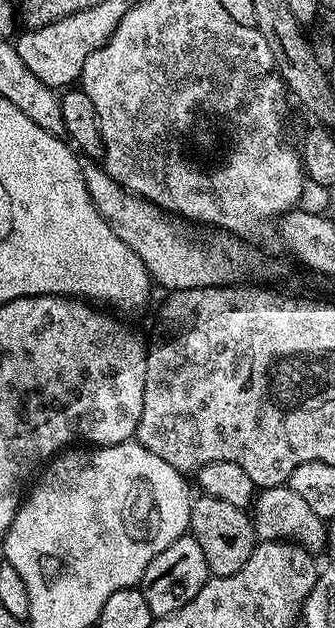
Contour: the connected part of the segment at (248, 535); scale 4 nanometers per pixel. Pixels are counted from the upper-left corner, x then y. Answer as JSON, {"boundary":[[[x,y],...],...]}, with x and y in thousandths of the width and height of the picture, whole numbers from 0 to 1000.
{"boundary":[[[579,791],[564,809],[561,849],[588,861],[594,873],[606,873],[606,892],[618,892],[633,919],[701,917],[701,911],[737,898],[755,871],[773,861],[758,826],[746,820],[740,825],[731,812],[701,809],[701,803],[678,803],[678,796],[597,791]]]}

